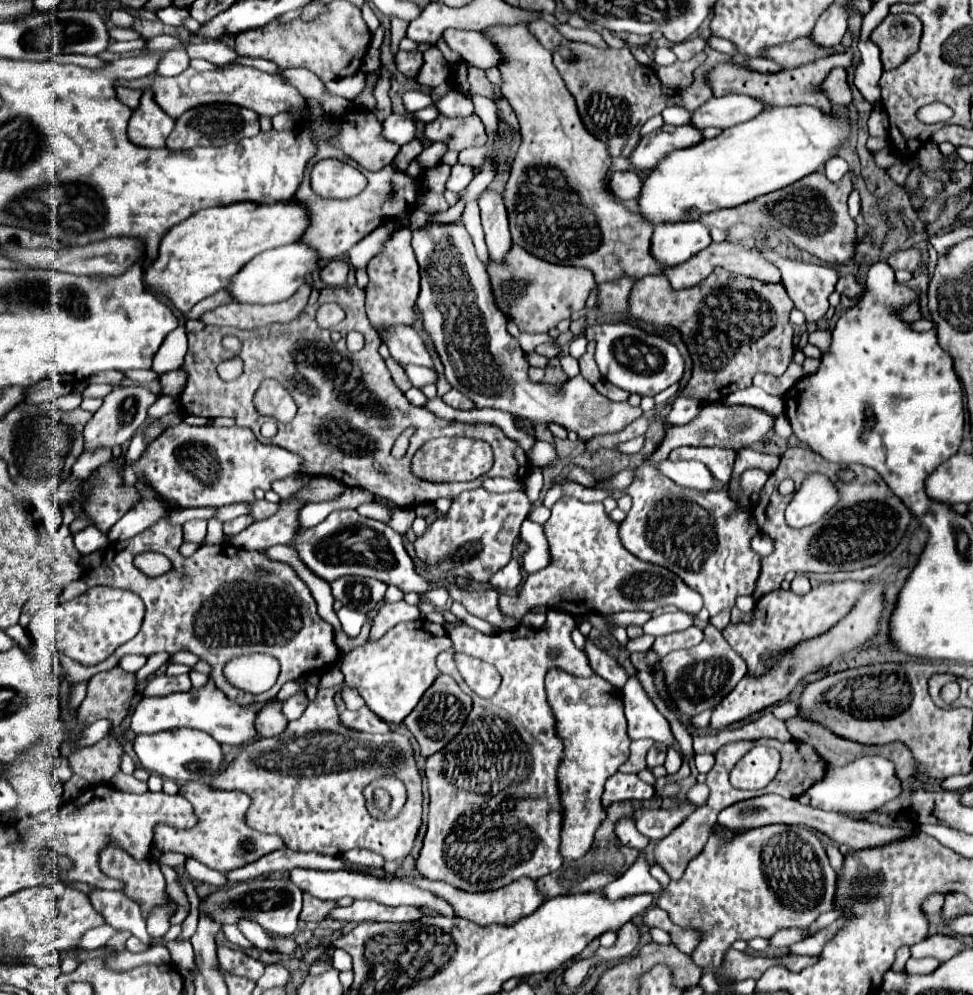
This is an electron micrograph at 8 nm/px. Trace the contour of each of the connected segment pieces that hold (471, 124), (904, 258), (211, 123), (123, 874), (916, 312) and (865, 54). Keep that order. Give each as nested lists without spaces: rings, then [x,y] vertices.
[[[440,114],[434,122],[426,124],[424,136],[446,142],[450,150],[482,146],[486,138],[484,124],[476,114],[468,118],[446,118]]]
[[[908,248],[908,250],[902,250],[902,252],[892,254],[886,262],[890,264],[892,270],[908,270],[908,272],[914,272],[916,266],[920,264],[920,254],[918,254],[918,250]]]
[[[206,104],[184,112],[176,120],[176,128],[168,136],[166,146],[170,150],[188,150],[196,146],[222,146],[228,142],[240,142],[246,136],[256,136],[258,132],[260,132],[260,124],[256,112],[234,104]]]
[[[108,846],[100,854],[100,868],[104,874],[124,882],[122,894],[138,902],[144,916],[170,902],[166,880],[154,860],[136,860],[128,852]]]
[[[910,302],[908,306],[902,306],[902,308],[898,310],[898,314],[900,314],[900,318],[904,318],[906,322],[912,322],[912,320],[922,318],[920,308],[918,308],[918,302]]]
[[[860,40],[858,50],[860,50],[860,62],[856,66],[854,84],[868,102],[876,104],[876,102],[880,102],[880,84],[878,84],[880,74],[882,74],[880,48],[870,40],[866,40],[866,42]]]

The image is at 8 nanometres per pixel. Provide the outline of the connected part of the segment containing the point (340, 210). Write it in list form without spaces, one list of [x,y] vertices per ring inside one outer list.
[[[316,118],[310,122],[310,126],[316,130],[318,134],[318,152],[316,156],[322,158],[342,158],[344,162],[356,166],[366,178],[368,178],[368,186],[366,190],[356,196],[356,198],[324,198],[320,194],[316,194],[310,186],[310,168],[314,166],[314,158],[308,162],[308,168],[306,168],[306,176],[304,176],[304,182],[302,186],[298,188],[296,192],[296,198],[302,200],[306,206],[308,206],[308,212],[310,212],[310,228],[304,232],[302,240],[310,246],[314,246],[320,256],[324,260],[334,260],[334,258],[342,258],[348,254],[348,250],[360,242],[364,236],[368,236],[372,230],[376,230],[386,218],[394,220],[398,218],[400,214],[408,214],[412,212],[416,206],[418,206],[418,200],[422,198],[422,194],[426,192],[426,186],[422,180],[418,178],[410,178],[404,170],[396,168],[394,164],[388,164],[384,170],[378,170],[378,172],[370,172],[370,170],[364,170],[362,166],[358,166],[354,160],[346,158],[338,148],[334,146],[328,146],[330,144],[330,136],[334,134],[334,130],[330,130],[332,126],[326,122],[326,118]]]

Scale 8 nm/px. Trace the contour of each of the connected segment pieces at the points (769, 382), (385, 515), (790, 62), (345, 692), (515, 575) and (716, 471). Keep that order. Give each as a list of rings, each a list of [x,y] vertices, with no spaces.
[[[792,362],[782,376],[756,374],[756,376],[754,376],[754,382],[756,382],[756,386],[760,386],[764,392],[774,394],[774,396],[782,396],[782,394],[786,394],[800,378],[802,378],[802,366],[798,366],[796,362]]]
[[[368,502],[368,504],[360,504],[356,508],[356,512],[360,512],[360,516],[368,516],[374,520],[388,520],[390,518],[390,506],[388,504],[376,504],[376,502]]]
[[[808,38],[782,44],[782,46],[770,48],[766,52],[766,58],[772,58],[774,62],[778,62],[784,68],[796,68],[796,66],[814,62],[814,60],[824,58],[824,56],[830,56],[830,50],[818,46],[816,42],[812,42]]]
[[[344,684],[344,688],[340,690],[340,696],[342,696],[346,708],[350,708],[350,710],[358,710],[358,708],[364,706],[364,700],[360,698],[360,694],[356,694],[356,690],[352,690],[352,688],[346,686],[346,684]]]
[[[512,558],[510,562],[493,574],[489,580],[492,588],[498,590],[510,590],[519,586],[522,580],[521,565],[516,558]]]
[[[676,448],[670,452],[668,456],[672,462],[676,460],[700,460],[702,464],[708,466],[710,474],[720,480],[720,482],[728,482],[730,474],[732,474],[732,464],[734,464],[734,452],[730,448]]]

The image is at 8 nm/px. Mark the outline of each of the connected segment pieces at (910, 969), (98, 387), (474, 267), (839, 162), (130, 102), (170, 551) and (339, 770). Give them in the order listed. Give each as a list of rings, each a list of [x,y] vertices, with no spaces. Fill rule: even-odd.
[[[910,958],[906,964],[906,972],[908,974],[932,974],[942,962],[936,958],[922,958],[922,960],[914,960]]]
[[[90,384],[90,386],[84,390],[84,398],[90,398],[90,396],[104,398],[104,396],[108,396],[112,390],[114,390],[112,386],[104,386],[104,384]]]
[[[448,224],[414,232],[412,248],[422,274],[418,310],[422,312],[424,328],[434,340],[452,388],[466,394],[478,408],[504,410],[532,424],[554,422],[568,432],[576,432],[582,442],[616,434],[642,416],[640,406],[634,408],[628,402],[608,400],[580,374],[562,382],[562,386],[530,382],[530,366],[524,360],[518,340],[506,330],[506,316],[492,298],[486,266],[478,260],[464,226]]]
[[[832,158],[828,164],[826,164],[826,170],[824,170],[824,174],[826,174],[826,178],[830,180],[830,182],[840,182],[840,178],[846,174],[848,170],[846,170],[846,162],[842,160],[842,158]]]
[[[116,88],[116,92],[118,92],[118,100],[120,102],[124,102],[126,106],[130,106],[132,110],[138,106],[138,102],[140,102],[140,96],[142,96],[142,92],[140,90],[126,90],[126,88]]]
[[[168,518],[160,520],[156,526],[148,528],[146,532],[140,532],[136,534],[134,538],[128,538],[124,542],[112,542],[104,554],[104,560],[102,564],[96,568],[96,570],[86,570],[78,580],[74,580],[72,584],[66,586],[66,590],[62,592],[60,600],[70,600],[74,596],[80,596],[84,594],[84,590],[92,588],[92,586],[116,586],[116,588],[126,588],[126,590],[132,590],[134,594],[138,594],[146,606],[146,614],[144,614],[144,622],[142,622],[142,628],[140,632],[128,640],[126,644],[122,644],[112,656],[108,656],[104,662],[96,664],[98,668],[94,666],[84,666],[64,654],[58,654],[58,664],[62,666],[64,670],[64,676],[66,680],[70,680],[70,684],[76,684],[76,682],[82,682],[82,680],[90,680],[94,674],[102,672],[102,670],[110,670],[118,664],[118,660],[126,654],[144,654],[144,656],[150,656],[150,654],[156,654],[156,652],[168,652],[168,654],[174,654],[174,652],[180,652],[180,650],[188,650],[188,652],[194,652],[200,656],[200,660],[206,660],[208,664],[212,664],[212,680],[216,682],[216,686],[234,702],[240,702],[240,704],[248,704],[252,702],[252,698],[256,702],[266,702],[270,698],[276,696],[276,692],[280,690],[280,686],[284,682],[290,682],[302,674],[308,674],[312,670],[320,670],[320,668],[328,668],[332,666],[336,660],[338,660],[338,648],[336,648],[336,642],[334,642],[334,632],[332,632],[332,626],[328,622],[324,622],[318,612],[316,612],[316,602],[308,590],[308,586],[296,576],[294,568],[284,564],[284,562],[278,562],[278,560],[272,560],[268,558],[264,552],[260,550],[240,550],[240,548],[234,548],[230,544],[216,544],[216,546],[200,546],[190,558],[182,558],[178,554],[178,548],[182,544],[182,528],[180,526],[170,526],[168,524]],[[144,552],[158,552],[158,554],[164,554],[170,562],[172,562],[172,570],[162,574],[162,576],[146,576],[144,572],[140,572],[136,566],[134,566],[134,556],[138,554],[144,554]],[[258,566],[264,566],[268,568],[272,574],[270,576],[264,576],[264,578],[258,578],[254,576],[254,568]],[[250,652],[264,652],[264,654],[270,654],[274,656],[278,662],[280,662],[280,676],[278,676],[278,682],[274,684],[272,690],[264,692],[264,694],[258,694],[258,696],[252,696],[240,688],[234,688],[222,674],[222,666],[224,662],[228,662],[228,658],[236,658],[236,656],[242,656],[242,654],[250,654]]]
[[[338,688],[320,690],[314,702],[310,702],[310,706],[304,710],[304,714],[288,724],[284,734],[276,738],[258,738],[252,744],[244,746],[236,756],[236,760],[228,764],[228,768],[214,778],[212,786],[220,790],[246,792],[252,798],[252,806],[246,814],[248,824],[264,834],[280,836],[290,850],[300,850],[300,852],[314,850],[326,856],[342,856],[352,848],[368,848],[382,854],[386,860],[404,860],[412,852],[416,834],[422,824],[422,778],[420,778],[418,764],[414,764],[410,756],[410,748],[402,748],[400,744],[402,736],[398,732],[364,734],[364,732],[348,730],[340,722],[340,714],[334,704],[336,692]],[[390,768],[404,782],[408,792],[408,802],[404,804],[402,812],[396,818],[376,820],[370,816],[362,792],[372,780],[380,778]]]

